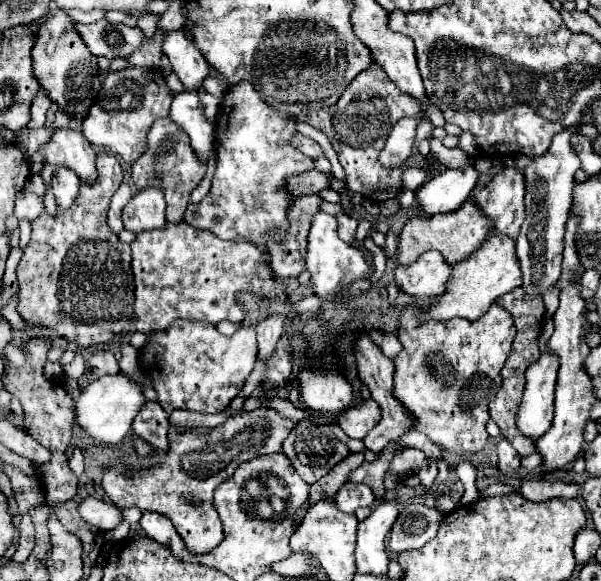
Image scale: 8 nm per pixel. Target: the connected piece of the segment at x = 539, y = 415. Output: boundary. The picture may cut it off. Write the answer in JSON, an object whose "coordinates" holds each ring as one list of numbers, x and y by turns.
{"coordinates":[[544,320,542,326,541,333,537,337,541,357,533,365,529,365,527,371,525,371,527,383,525,383,523,401,521,401,521,407,519,407,519,413,517,413,519,431,523,435,531,437,531,439,539,439,551,427,551,421,553,421,553,393,555,393,555,381,557,381,557,371,559,371,559,357,547,349,548,332,554,331,553,320]]}

